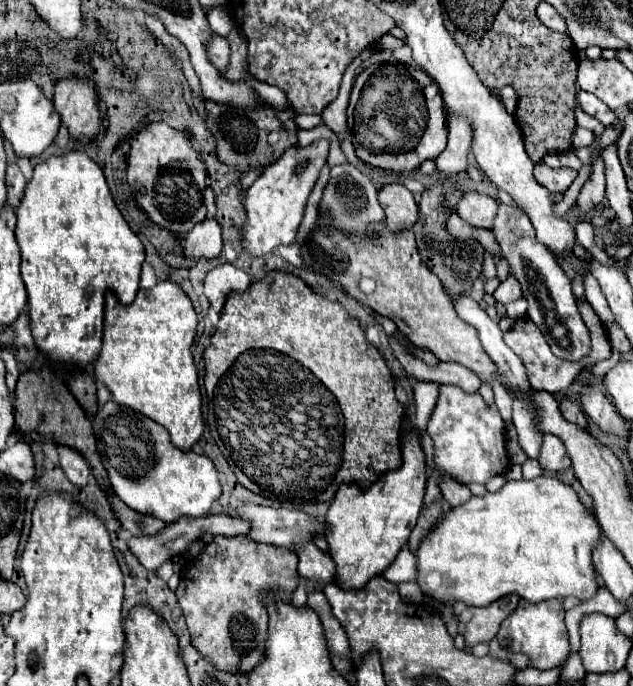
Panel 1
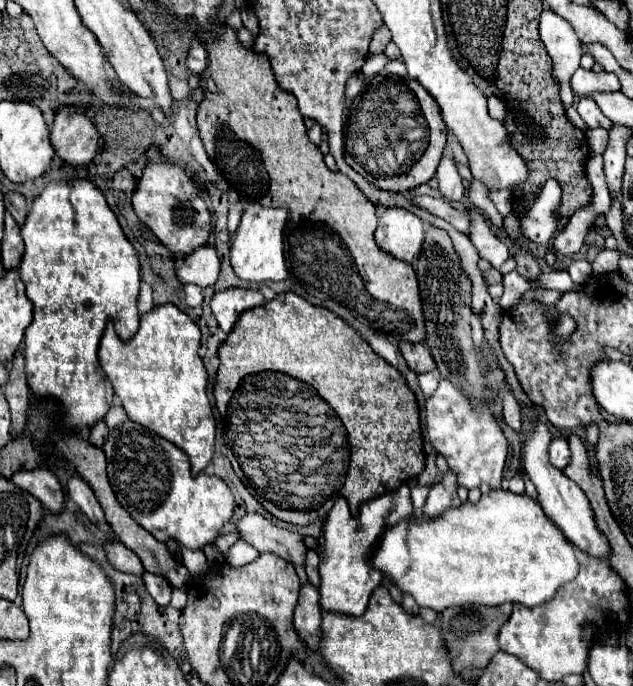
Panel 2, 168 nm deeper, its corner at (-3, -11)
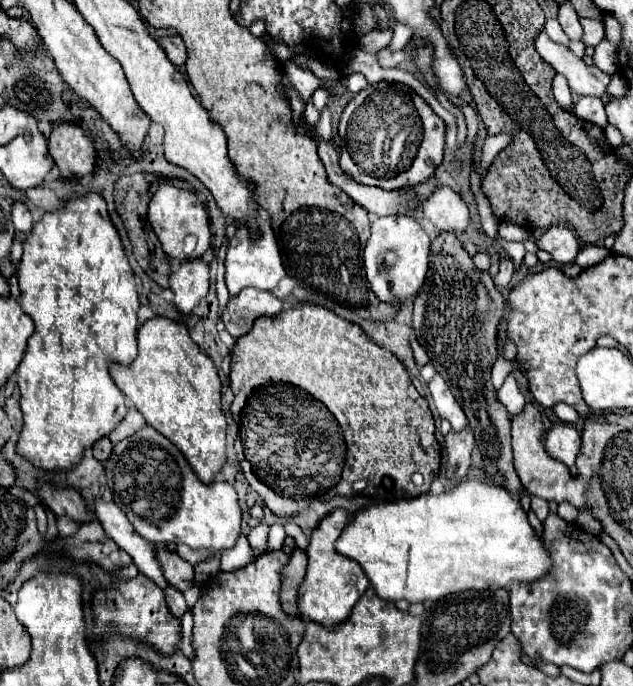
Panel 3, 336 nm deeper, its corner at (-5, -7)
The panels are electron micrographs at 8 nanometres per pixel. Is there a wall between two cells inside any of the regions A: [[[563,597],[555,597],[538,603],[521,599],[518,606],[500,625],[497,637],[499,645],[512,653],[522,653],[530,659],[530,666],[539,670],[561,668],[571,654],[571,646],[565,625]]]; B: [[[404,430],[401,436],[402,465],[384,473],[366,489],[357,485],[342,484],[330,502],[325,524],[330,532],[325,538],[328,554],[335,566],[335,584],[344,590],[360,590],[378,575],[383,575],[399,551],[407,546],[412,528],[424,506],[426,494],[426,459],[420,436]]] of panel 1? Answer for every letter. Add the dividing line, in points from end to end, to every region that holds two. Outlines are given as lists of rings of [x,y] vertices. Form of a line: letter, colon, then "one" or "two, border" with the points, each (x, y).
A: one
B: one

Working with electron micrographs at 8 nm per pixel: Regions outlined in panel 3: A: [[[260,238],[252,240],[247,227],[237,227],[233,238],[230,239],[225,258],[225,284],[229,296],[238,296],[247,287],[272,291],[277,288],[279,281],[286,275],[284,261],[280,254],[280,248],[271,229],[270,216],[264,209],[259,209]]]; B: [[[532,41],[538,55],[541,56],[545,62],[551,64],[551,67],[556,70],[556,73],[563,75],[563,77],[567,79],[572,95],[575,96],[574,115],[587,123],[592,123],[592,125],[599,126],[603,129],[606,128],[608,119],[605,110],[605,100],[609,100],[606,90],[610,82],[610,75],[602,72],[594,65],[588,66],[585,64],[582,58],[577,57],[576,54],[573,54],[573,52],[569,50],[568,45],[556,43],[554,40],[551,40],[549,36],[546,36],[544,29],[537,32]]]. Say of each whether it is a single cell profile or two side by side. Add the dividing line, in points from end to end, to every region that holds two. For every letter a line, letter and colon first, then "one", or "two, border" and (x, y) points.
A: one
B: two, border (575, 98), (591, 95), (604, 100)

